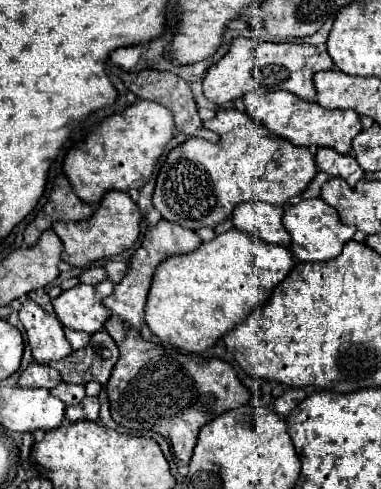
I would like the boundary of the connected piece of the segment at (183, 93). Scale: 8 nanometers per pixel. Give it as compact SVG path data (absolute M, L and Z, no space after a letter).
M140 70L140 72L122 72L120 74L120 80L138 98L152 100L152 102L158 102L158 104L166 106L172 112L172 116L174 116L174 126L176 126L178 132L182 132L186 136L198 136L198 138L206 138L210 142L218 142L218 134L206 130L202 126L202 120L198 116L198 108L196 108L192 90L190 90L190 86L180 76L176 76L172 72L160 72L160 70Z

